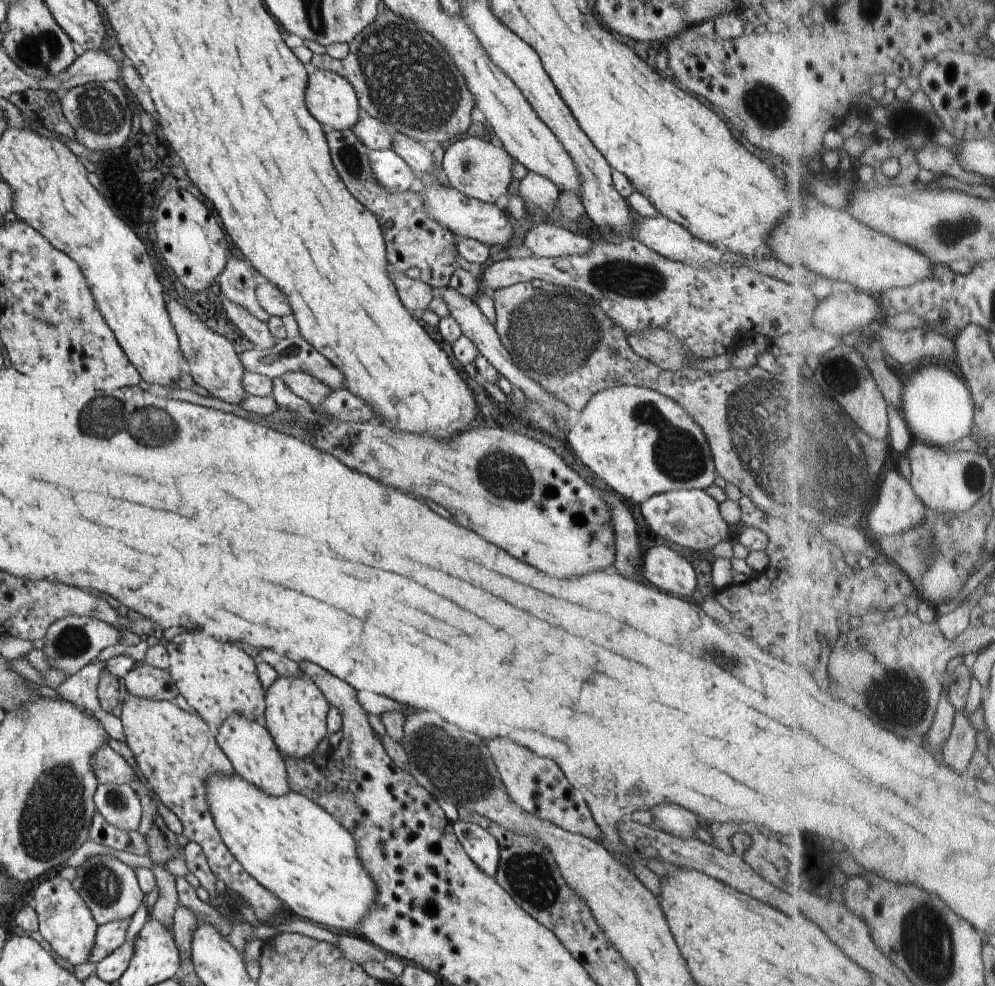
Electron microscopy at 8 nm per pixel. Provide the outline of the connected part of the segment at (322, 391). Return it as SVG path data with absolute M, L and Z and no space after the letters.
M301 371L287 372L279 377L294 394L310 403L312 408L322 404L322 400L332 392L324 382Z

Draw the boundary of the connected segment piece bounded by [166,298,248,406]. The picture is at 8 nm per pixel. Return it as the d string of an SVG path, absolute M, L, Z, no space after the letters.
M168 300L168 315L176 332L179 348L184 360L190 368L190 376L195 383L205 388L212 397L218 398L231 405L238 405L248 395L242 384L245 369L235 352L235 348L224 336L212 332L194 312L190 312L186 306L182 306L176 300Z

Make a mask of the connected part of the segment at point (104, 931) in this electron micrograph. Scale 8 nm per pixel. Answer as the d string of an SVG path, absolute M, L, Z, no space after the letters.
M114 920L97 926L94 948L90 962L97 964L115 952L125 942L126 931L131 920Z

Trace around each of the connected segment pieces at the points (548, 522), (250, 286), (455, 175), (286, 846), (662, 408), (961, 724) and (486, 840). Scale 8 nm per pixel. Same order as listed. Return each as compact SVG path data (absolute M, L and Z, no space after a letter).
M376 416L358 423L318 418L319 428L309 430L312 434L310 443L315 449L332 454L352 471L372 476L392 489L432 499L455 515L456 520L460 518L468 522L470 528L488 542L504 548L522 562L544 570L546 574L570 578L608 570L610 565L615 564L616 534L606 502L552 448L524 434L502 428L470 428L452 440L438 440L431 436L392 431Z
M230 253L224 270L217 279L222 294L232 302L242 308L246 308L252 316L256 316L260 322L268 323L271 318L265 312L256 299L256 280L254 270L250 264L242 258L236 258Z
M464 136L462 140L450 145L444 153L442 168L449 187L482 203L496 203L496 200L508 193L512 180L512 168L515 161L503 146L492 144L479 137Z
M235 773L232 776L210 776L206 786L206 798L217 832L228 851L244 866L245 872L272 892L273 896L280 898L293 918L313 920L322 926L350 934L358 933L358 924L372 908L378 888L358 858L356 840L330 812L308 796L295 791L284 796L268 796Z
M619 385L596 392L582 410L566 442L574 454L620 498L641 505L652 496L678 490L705 490L716 480L715 465L702 428L678 404L660 392L635 385Z
M970 712L958 714L953 735L942 751L942 758L950 768L968 772L978 754L978 733L970 720Z
M459 819L453 823L453 830L470 860L487 876L495 878L500 864L500 848L496 838L484 828Z

